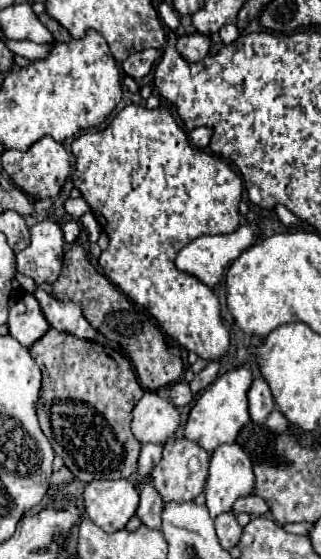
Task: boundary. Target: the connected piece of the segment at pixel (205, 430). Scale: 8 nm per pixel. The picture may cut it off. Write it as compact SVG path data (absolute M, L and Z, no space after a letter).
M239 365L233 371L227 371L225 375L217 377L217 381L205 389L205 393L197 399L195 407L189 413L187 425L185 425L185 437L191 441L197 441L201 447L205 447L209 453L213 453L223 443L233 443L239 429L249 421L249 401L247 391L253 383L251 365Z

